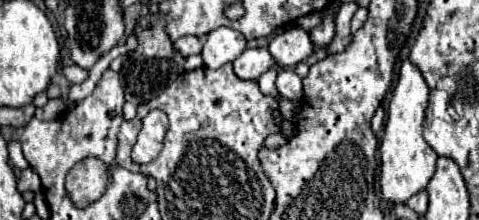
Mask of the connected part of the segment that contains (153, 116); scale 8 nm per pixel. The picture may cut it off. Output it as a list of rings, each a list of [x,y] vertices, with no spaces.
[[[158,109],[150,110],[146,114],[146,118],[142,120],[142,130],[138,134],[138,142],[134,144],[132,160],[138,164],[152,162],[164,146],[164,136],[166,136],[168,128],[167,115]]]

